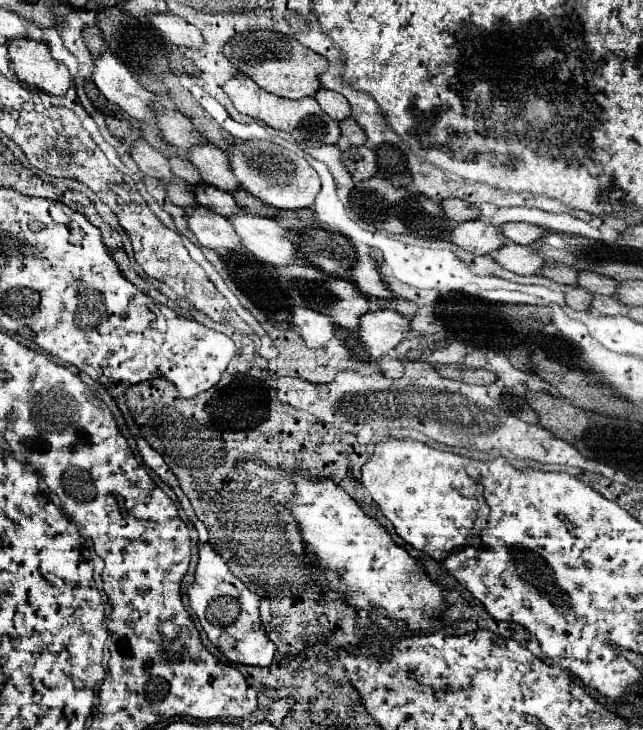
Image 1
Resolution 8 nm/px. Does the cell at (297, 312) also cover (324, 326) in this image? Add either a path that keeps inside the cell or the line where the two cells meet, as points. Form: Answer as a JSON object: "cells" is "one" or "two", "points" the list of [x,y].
{"cells":"one","points":[[311,318]]}

